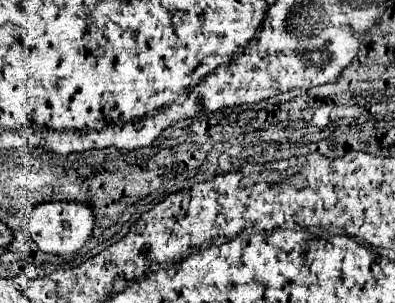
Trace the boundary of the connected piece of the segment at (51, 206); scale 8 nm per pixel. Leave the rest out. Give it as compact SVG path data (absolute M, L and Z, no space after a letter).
M48 201L32 209L32 239L44 253L68 255L82 249L94 229L94 213L88 205L68 203L68 201Z

